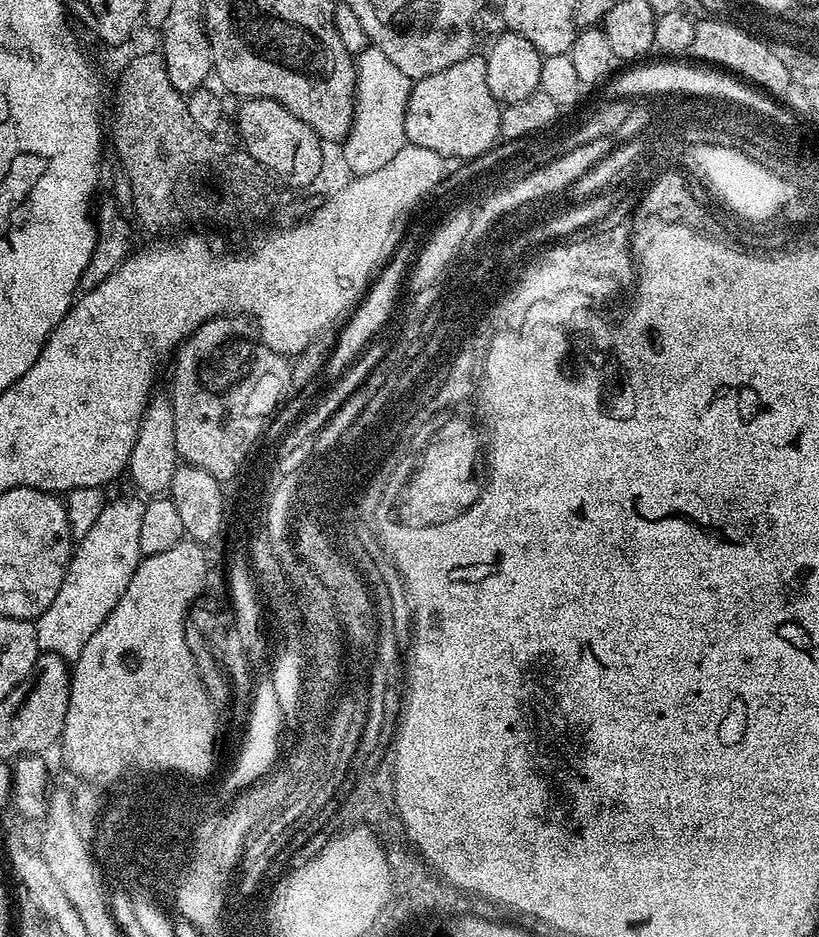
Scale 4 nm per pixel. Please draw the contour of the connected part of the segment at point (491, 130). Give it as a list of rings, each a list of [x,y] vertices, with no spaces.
[[[473,54],[413,83],[406,102],[404,138],[449,161],[469,161],[490,151],[500,140],[500,109],[494,94],[490,94],[490,86],[486,86],[484,56]]]

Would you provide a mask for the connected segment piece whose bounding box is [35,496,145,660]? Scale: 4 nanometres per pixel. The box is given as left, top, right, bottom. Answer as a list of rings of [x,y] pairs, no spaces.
[[[132,496],[109,499],[94,526],[77,543],[54,602],[35,621],[38,644],[43,653],[75,660],[117,605],[143,557],[139,533],[144,506],[143,499],[135,500]]]

